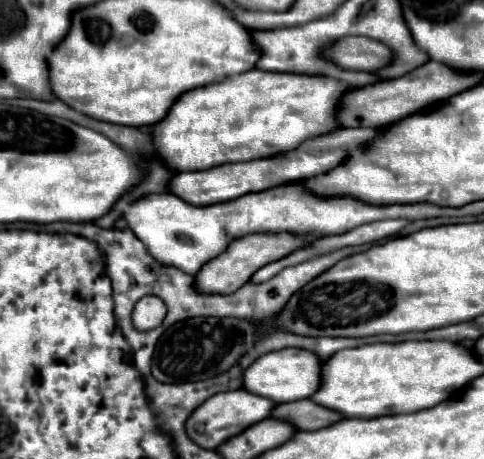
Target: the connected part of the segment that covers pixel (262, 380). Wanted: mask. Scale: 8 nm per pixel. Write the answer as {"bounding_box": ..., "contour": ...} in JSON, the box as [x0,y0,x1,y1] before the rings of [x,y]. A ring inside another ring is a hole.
{"bounding_box":[244,349,322,403],"contour":[[[282,349],[272,351],[256,359],[244,373],[244,389],[250,393],[268,397],[276,403],[288,403],[296,399],[308,399],[316,393],[320,387],[320,367],[322,361],[318,355],[312,355],[312,351],[306,349]]]}

